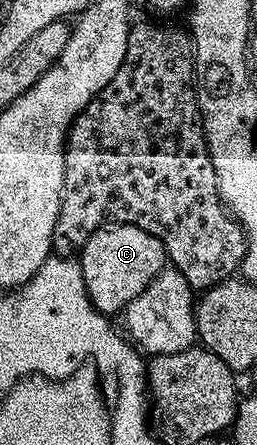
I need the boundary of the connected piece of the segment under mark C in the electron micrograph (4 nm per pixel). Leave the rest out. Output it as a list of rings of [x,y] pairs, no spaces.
[[[108,225],[89,235],[77,260],[83,272],[91,306],[98,313],[119,315],[163,270],[167,253],[163,244],[153,235],[149,235],[149,231],[141,231],[141,227]]]

